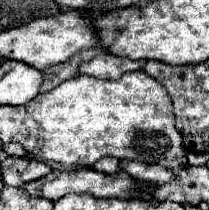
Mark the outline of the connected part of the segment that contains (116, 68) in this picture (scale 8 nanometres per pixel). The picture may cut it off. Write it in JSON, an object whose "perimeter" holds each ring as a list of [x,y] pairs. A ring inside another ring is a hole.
{"perimeter":[[[99,54],[89,62],[83,62],[79,66],[79,74],[89,74],[103,80],[119,80],[121,74],[141,70],[145,62],[129,60],[129,58],[117,58],[113,54]]]}

